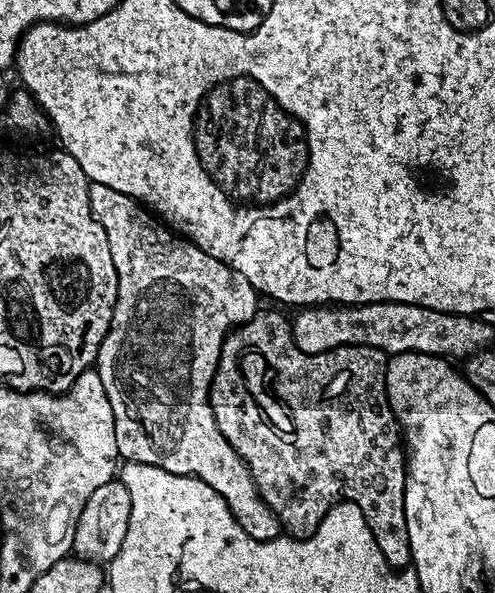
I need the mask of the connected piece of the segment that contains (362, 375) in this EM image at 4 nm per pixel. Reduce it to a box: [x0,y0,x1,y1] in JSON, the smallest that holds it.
[208,310,412,570]

